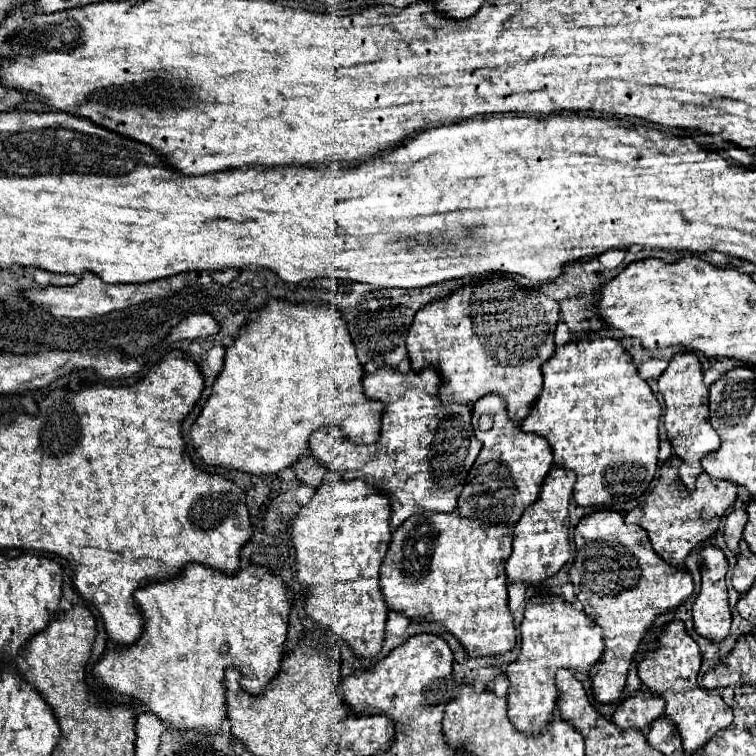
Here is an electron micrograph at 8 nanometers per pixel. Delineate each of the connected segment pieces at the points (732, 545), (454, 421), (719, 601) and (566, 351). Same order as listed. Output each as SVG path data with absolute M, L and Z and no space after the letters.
M735 510L725 520L725 542L727 542L727 548L733 554L739 552L739 542L743 538L745 522L747 522L747 512L745 510Z
M383 368L373 374L367 374L363 378L363 392L367 398L379 400L383 404L381 414L381 438L373 446L355 446L351 442L345 442L331 434L335 434L337 428L321 428L309 438L309 450L317 462L321 462L327 470L335 470L341 480L357 480L357 478L375 478L379 492L385 494L391 500L391 528L401 526L409 516L415 512L453 512L457 508L457 496L463 488L461 480L465 480L469 468L473 466L481 442L475 438L471 428L471 406L465 404L453 404L447 406L437 398L437 384L439 374L429 368L421 372L409 370L407 374L401 374L393 368Z
M705 570L701 592L693 604L693 628L699 636L721 642L729 636L731 612L727 604L725 576Z
M581 338L565 346L543 364L543 390L531 404L529 416L521 422L523 432L543 436L551 450L555 466L575 472L577 482L573 498L579 506L613 506L641 498L657 472L659 454L659 418L661 408L649 384L639 376L623 346L613 338Z

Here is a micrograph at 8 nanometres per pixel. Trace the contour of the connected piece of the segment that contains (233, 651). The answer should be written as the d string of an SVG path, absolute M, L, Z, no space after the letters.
M189 564L185 566L183 574L179 578L173 580L165 580L165 582L153 582L147 584L145 588L139 588L135 592L135 600L139 604L139 608L143 608L143 618L145 618L145 630L141 634L141 638L129 646L129 648L113 648L105 654L103 660L99 660L93 666L93 680L99 688L105 688L109 692L113 692L115 696L129 696L131 700L139 702L143 706L143 712L151 712L155 714L167 728L173 730L193 730L195 734L217 734L217 730L221 728L223 720L227 718L227 708L225 708L225 686L223 686L223 672L225 668L233 666L241 672L241 688L253 696L259 696L263 692L263 686L267 686L275 674L279 672L281 666L281 658L283 658L283 644L287 640L287 624L289 624L289 610L291 610L291 594L287 592L287 586L273 576L267 568L259 568L259 566L249 566L243 568L239 574L221 574L215 572L213 568L207 566L197 566L197 564Z

